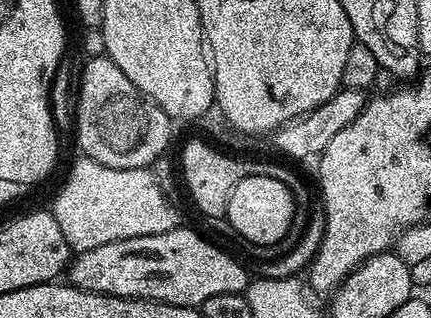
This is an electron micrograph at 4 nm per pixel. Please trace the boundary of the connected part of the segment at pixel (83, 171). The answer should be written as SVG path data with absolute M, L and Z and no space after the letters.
M80 159L69 169L51 212L63 239L74 254L143 235L159 235L178 228L177 209L165 198L161 185L149 169L116 169Z

